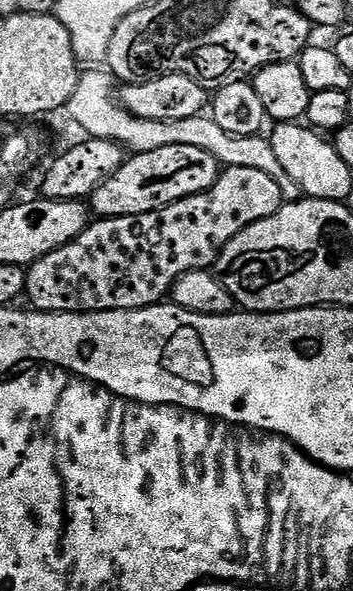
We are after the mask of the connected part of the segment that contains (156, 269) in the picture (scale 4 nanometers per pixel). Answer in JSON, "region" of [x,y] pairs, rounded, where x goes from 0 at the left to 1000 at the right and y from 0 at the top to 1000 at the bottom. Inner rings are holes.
{"region":[[[637,283],[615,299],[615,306],[598,318],[572,327],[541,330],[516,340],[484,343],[459,354],[442,354],[405,364],[360,364],[357,367],[303,367],[266,372],[232,391],[201,411],[122,431],[110,440],[79,450],[71,464],[68,508],[82,508],[96,525],[108,530],[289,530],[317,523],[411,523],[419,516],[453,516],[490,494],[490,481],[513,470],[521,462],[564,459],[567,455],[601,457],[603,447],[620,438],[620,431],[677,398],[703,381],[717,381],[725,374],[742,374],[751,367],[779,364],[796,352],[802,335],[790,323],[790,315],[779,311],[779,303],[745,296],[745,289],[720,289],[714,283]]]}

